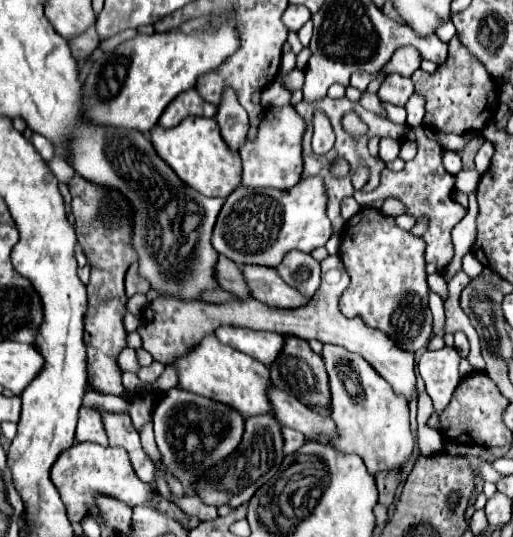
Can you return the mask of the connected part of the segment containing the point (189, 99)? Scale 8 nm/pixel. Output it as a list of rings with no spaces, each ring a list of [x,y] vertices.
[[[187,90],[183,94],[179,94],[161,114],[159,118],[159,126],[163,128],[173,128],[177,124],[181,124],[181,120],[185,120],[187,116],[205,116],[205,118],[213,118],[217,114],[217,106],[205,102],[197,90]]]

